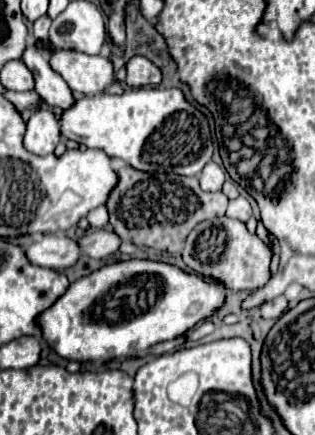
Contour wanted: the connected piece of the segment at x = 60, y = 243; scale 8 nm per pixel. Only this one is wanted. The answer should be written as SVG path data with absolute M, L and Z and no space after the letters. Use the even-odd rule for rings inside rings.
M47 234L41 242L27 248L27 258L43 268L65 270L77 264L81 258L79 242L65 234Z

